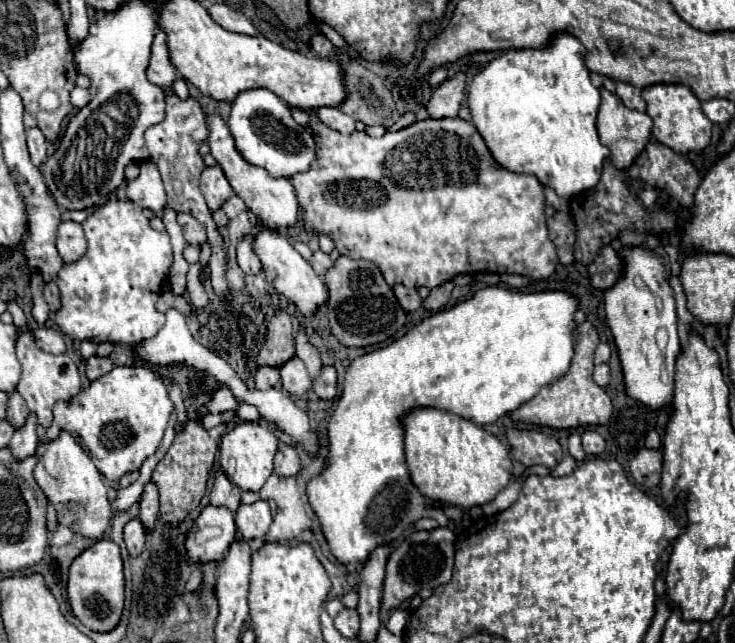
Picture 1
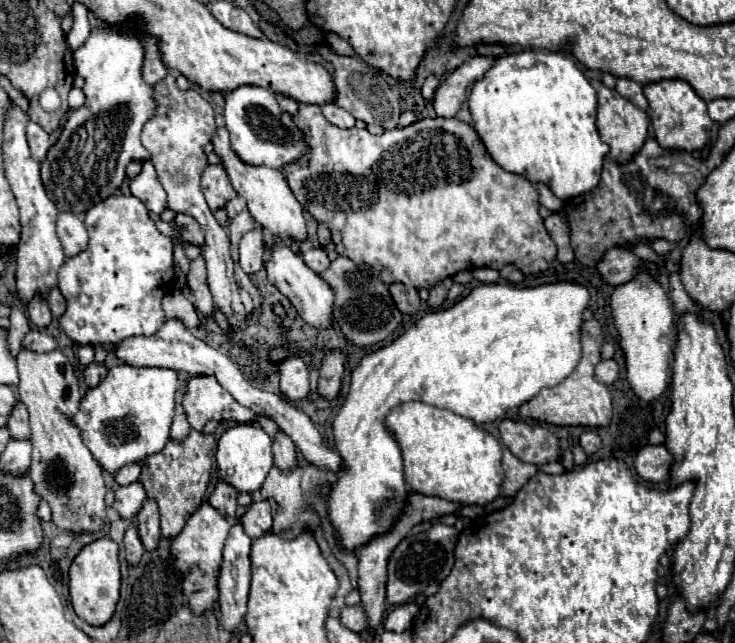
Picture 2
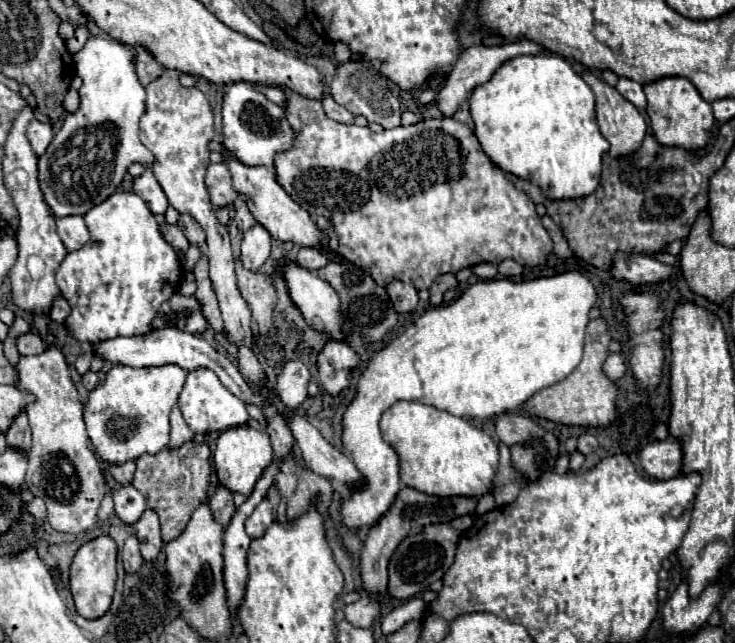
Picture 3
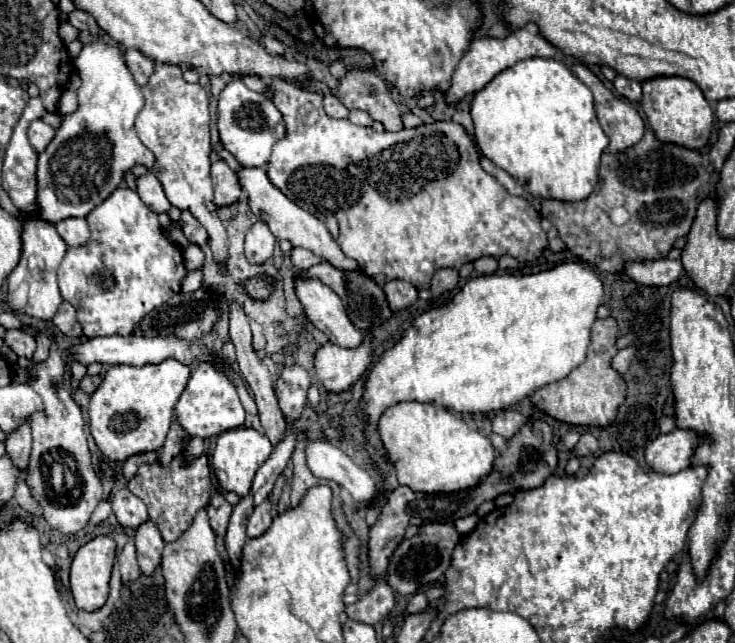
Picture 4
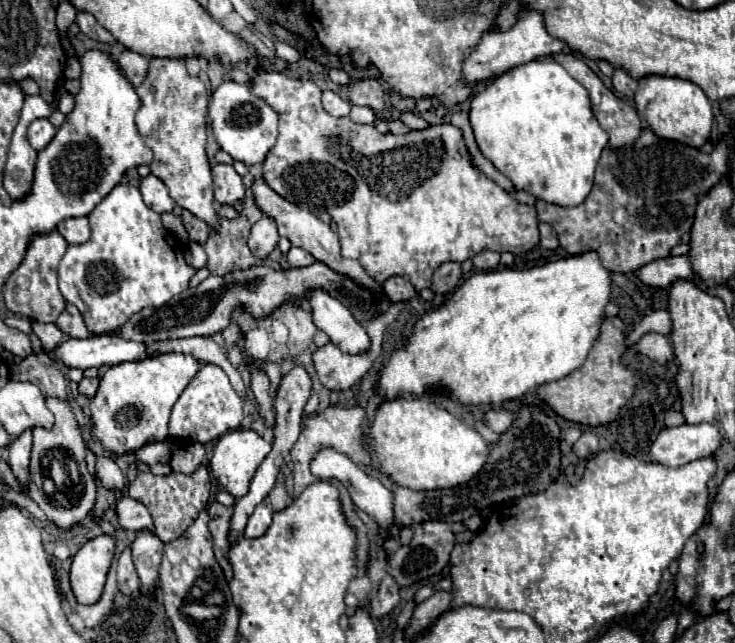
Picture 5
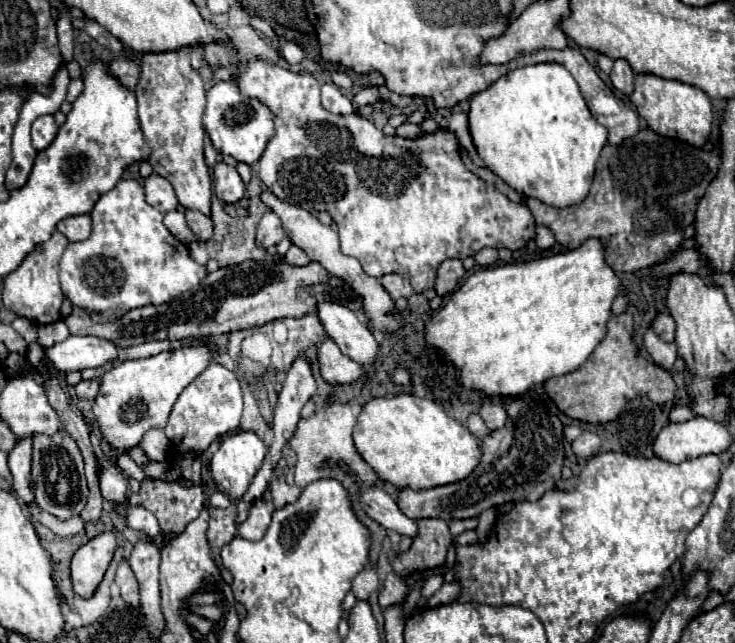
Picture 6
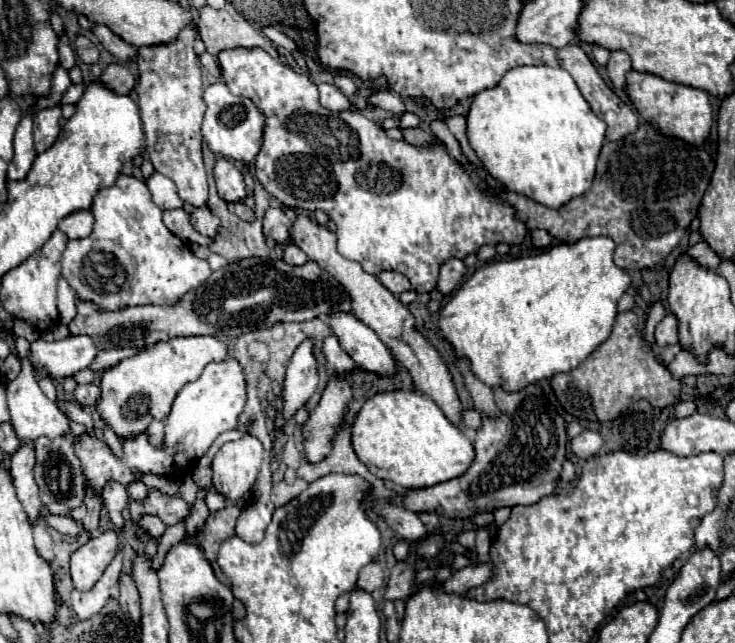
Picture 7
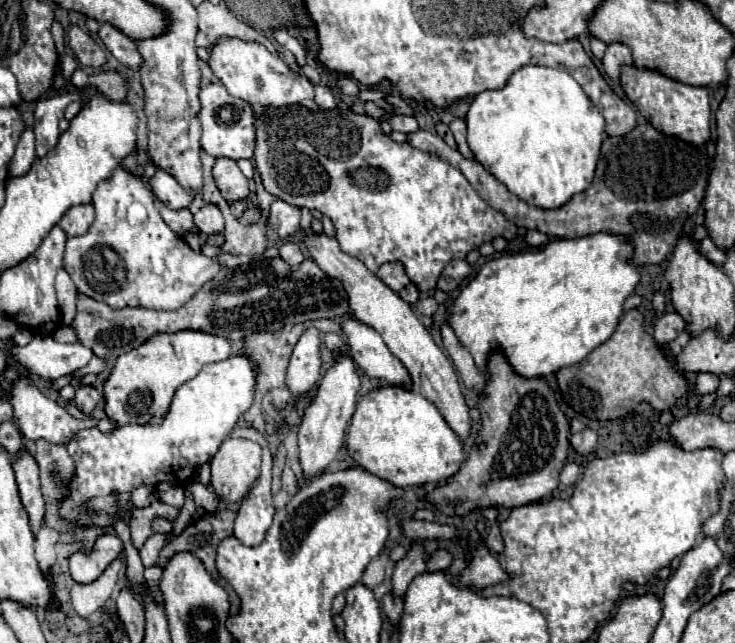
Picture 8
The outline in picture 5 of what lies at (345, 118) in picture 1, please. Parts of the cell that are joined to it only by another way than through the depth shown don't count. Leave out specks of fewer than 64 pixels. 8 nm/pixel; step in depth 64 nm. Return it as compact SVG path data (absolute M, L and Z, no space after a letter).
M324 90L322 92L322 106L332 116L348 116L350 114L348 100L340 98L340 94L336 94L334 90Z

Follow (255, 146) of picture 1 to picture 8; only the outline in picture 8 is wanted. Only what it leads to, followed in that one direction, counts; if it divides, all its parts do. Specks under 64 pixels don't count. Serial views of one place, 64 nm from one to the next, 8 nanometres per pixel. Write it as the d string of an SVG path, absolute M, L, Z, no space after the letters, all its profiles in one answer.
M214 82L208 84L206 88L200 90L200 110L198 110L198 120L202 124L202 138L200 146L204 152L208 152L214 158L252 158L254 154L254 118L252 118L252 108L250 104L242 102L240 98L234 98L228 94L224 84Z

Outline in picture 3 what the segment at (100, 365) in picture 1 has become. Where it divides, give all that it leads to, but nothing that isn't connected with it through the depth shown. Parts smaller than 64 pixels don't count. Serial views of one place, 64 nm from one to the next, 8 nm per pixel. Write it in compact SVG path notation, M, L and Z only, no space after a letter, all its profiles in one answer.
M86 372L82 376L82 384L86 390L94 390L102 382L104 382L104 372Z

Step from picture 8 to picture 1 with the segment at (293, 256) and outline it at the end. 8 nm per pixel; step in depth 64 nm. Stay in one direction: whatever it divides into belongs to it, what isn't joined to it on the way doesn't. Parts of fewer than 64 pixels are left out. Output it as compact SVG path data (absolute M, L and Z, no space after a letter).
M322 250L314 252L314 254L312 254L312 258L310 258L308 262L310 262L310 266L314 268L314 272L316 272L318 276L324 276L324 274L326 274L326 270L334 266L334 260L332 260L328 254L324 254Z

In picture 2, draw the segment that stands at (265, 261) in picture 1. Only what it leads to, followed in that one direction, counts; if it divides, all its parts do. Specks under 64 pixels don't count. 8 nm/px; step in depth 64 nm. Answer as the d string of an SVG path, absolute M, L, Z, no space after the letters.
M274 244L270 246L270 260L266 262L268 280L278 286L278 290L288 296L288 300L296 306L298 314L306 324L312 328L328 328L332 324L332 306L334 306L334 292L332 288L316 274L312 272L300 256L296 256L288 246Z

